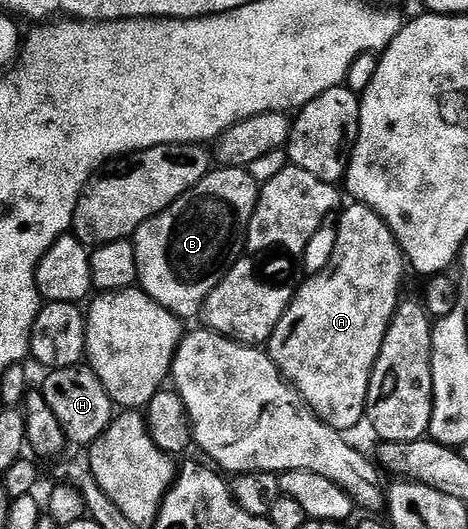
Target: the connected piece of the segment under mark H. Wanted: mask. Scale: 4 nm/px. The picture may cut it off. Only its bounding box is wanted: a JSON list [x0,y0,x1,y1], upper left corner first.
[40,364,116,448]

